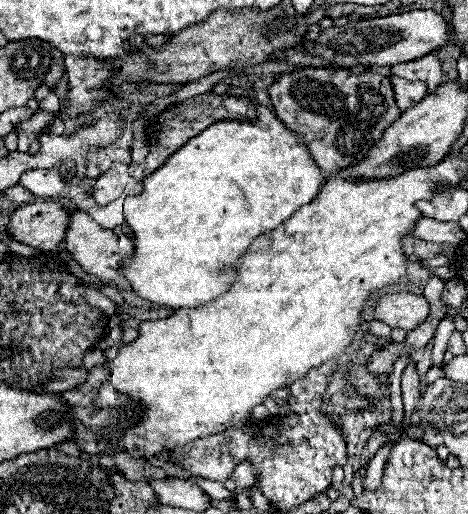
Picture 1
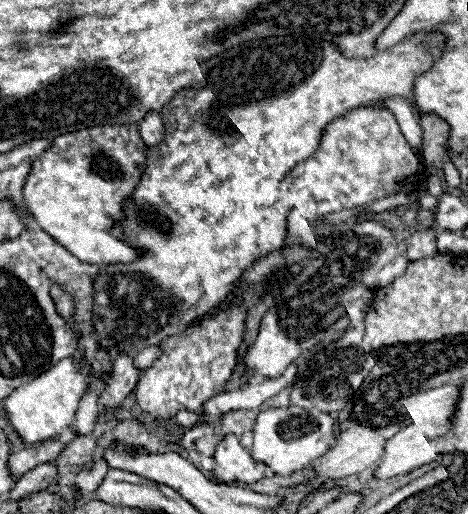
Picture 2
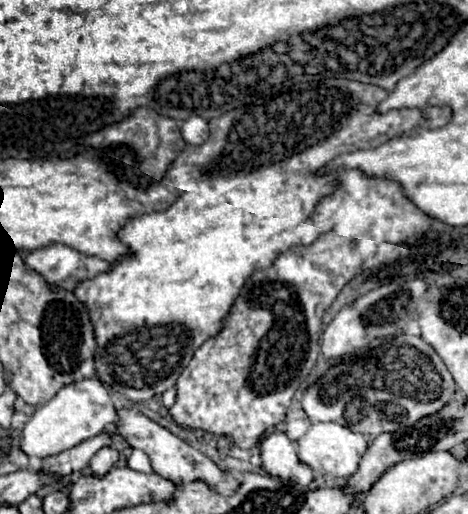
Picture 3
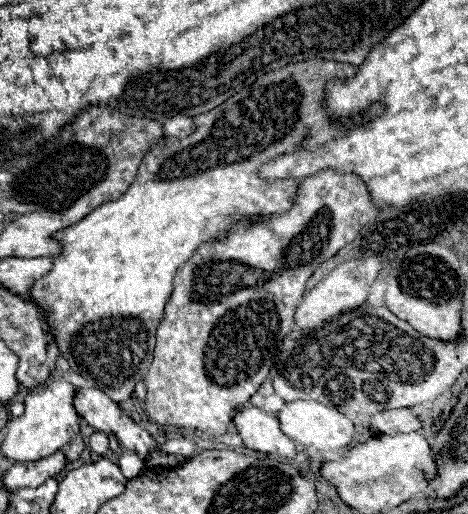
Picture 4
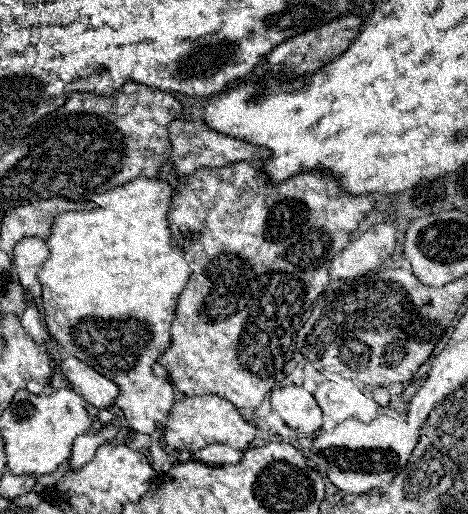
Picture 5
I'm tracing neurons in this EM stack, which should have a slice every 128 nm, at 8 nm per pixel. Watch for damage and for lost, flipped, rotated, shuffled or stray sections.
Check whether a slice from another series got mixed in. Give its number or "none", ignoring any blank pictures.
1

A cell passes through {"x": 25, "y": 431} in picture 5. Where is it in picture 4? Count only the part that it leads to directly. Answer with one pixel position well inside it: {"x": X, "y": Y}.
{"x": 50, "y": 420}

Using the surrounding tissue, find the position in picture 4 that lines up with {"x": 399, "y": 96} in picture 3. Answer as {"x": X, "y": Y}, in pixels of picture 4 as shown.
{"x": 377, "y": 76}

